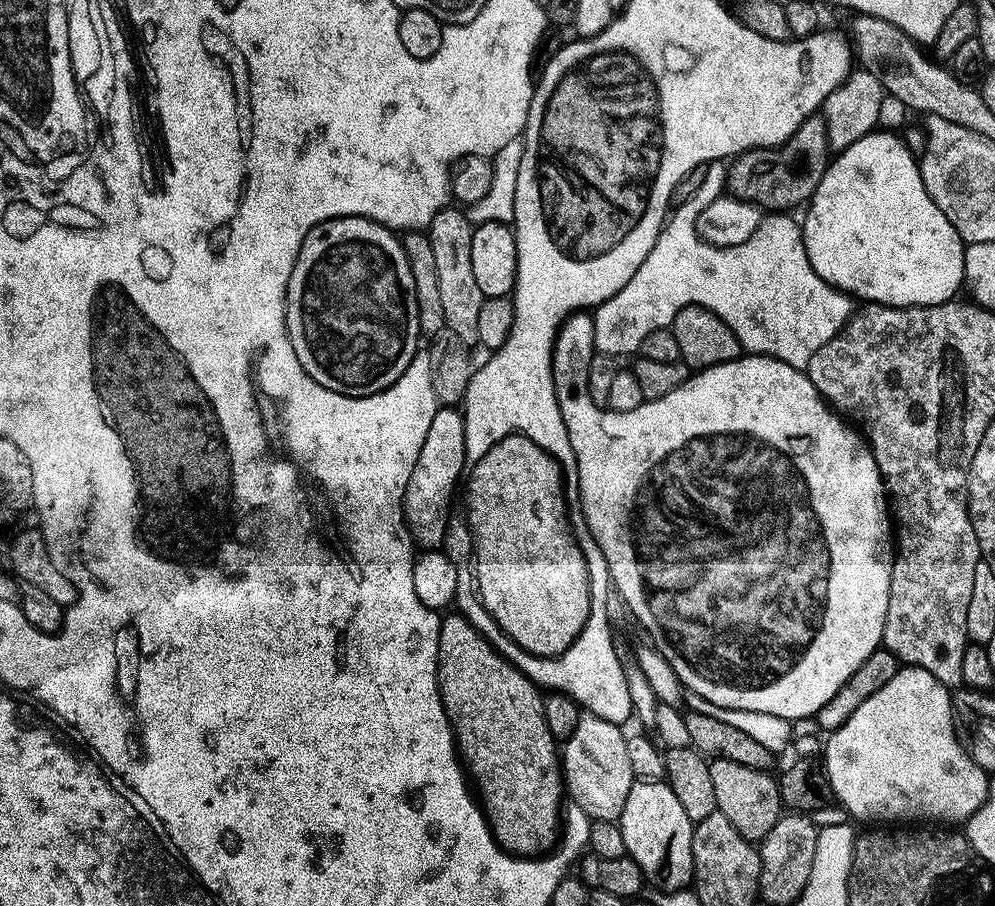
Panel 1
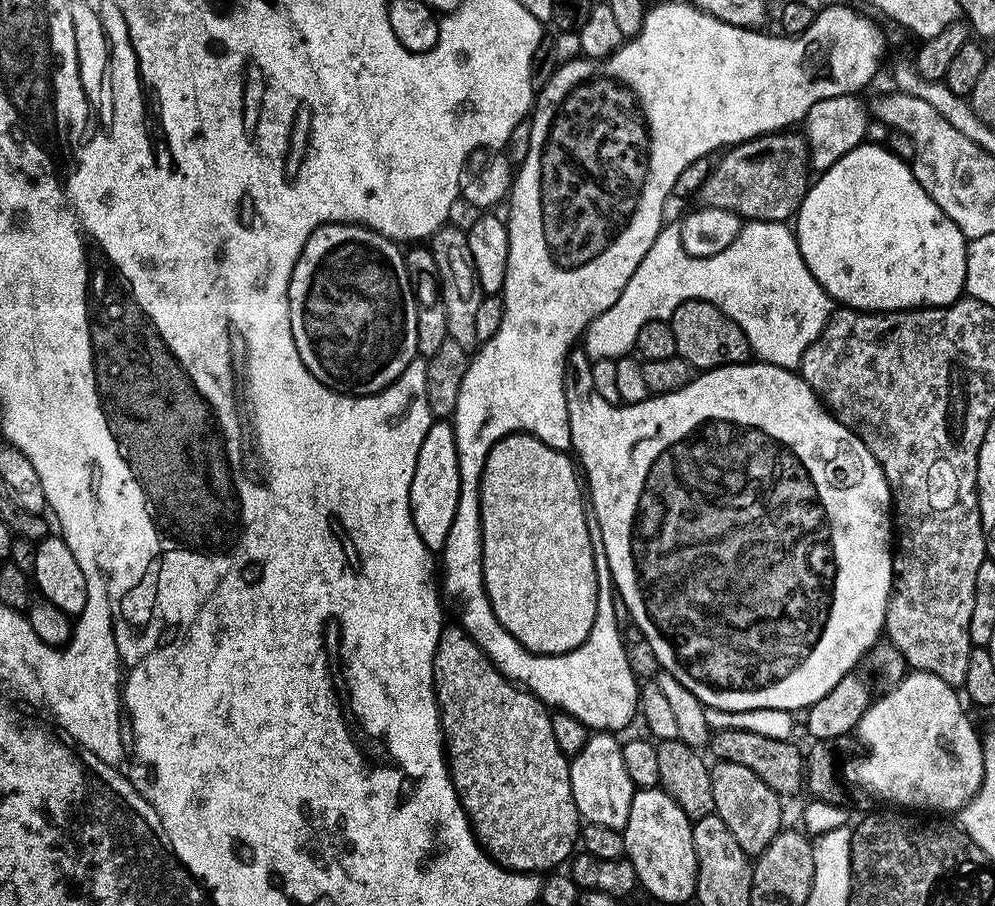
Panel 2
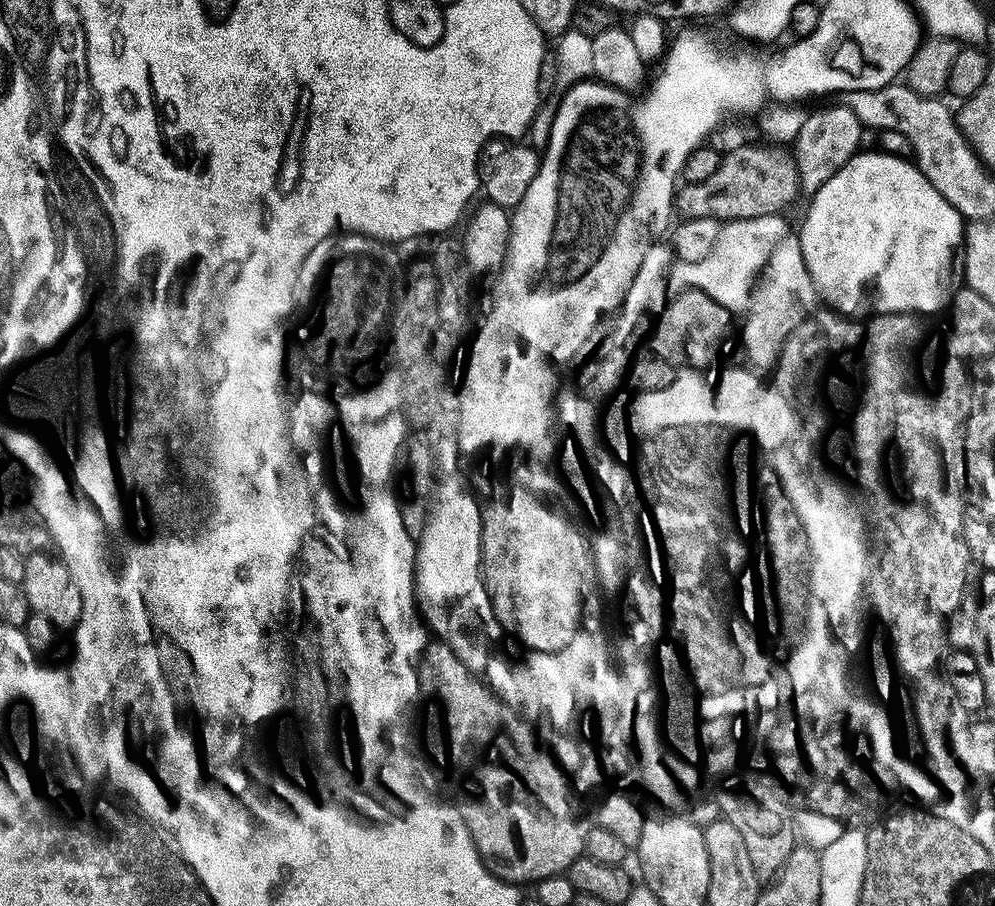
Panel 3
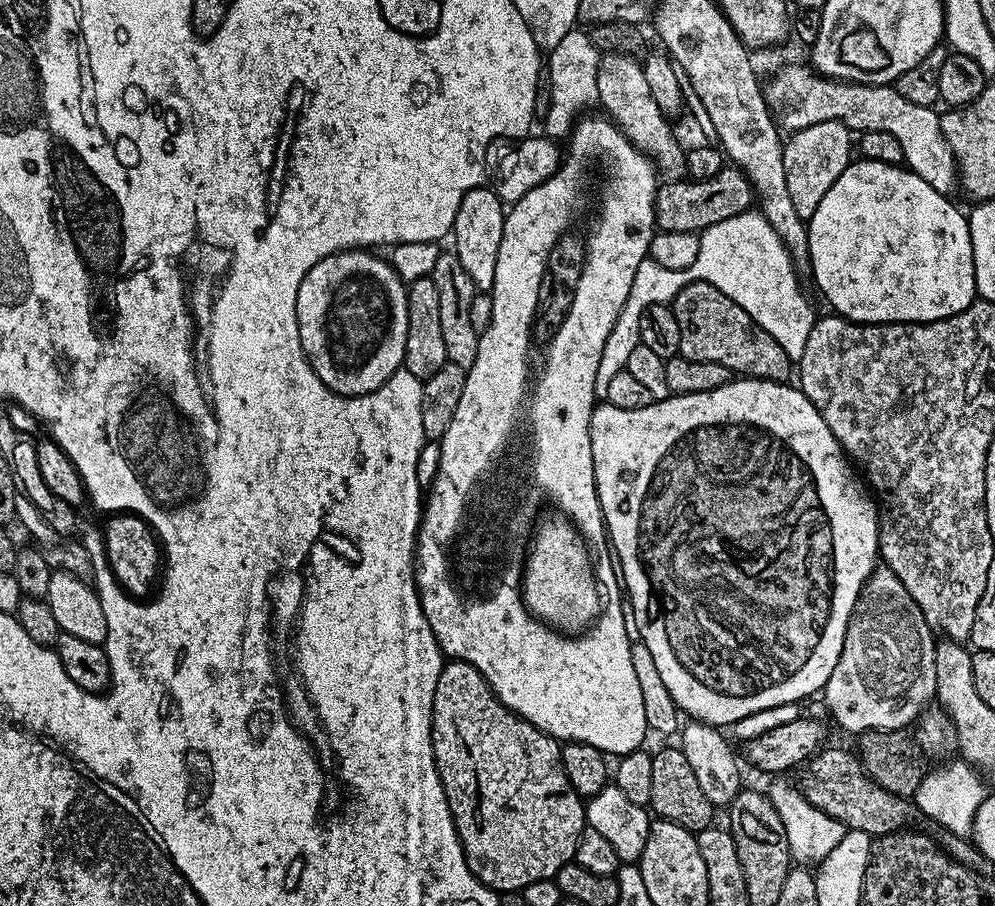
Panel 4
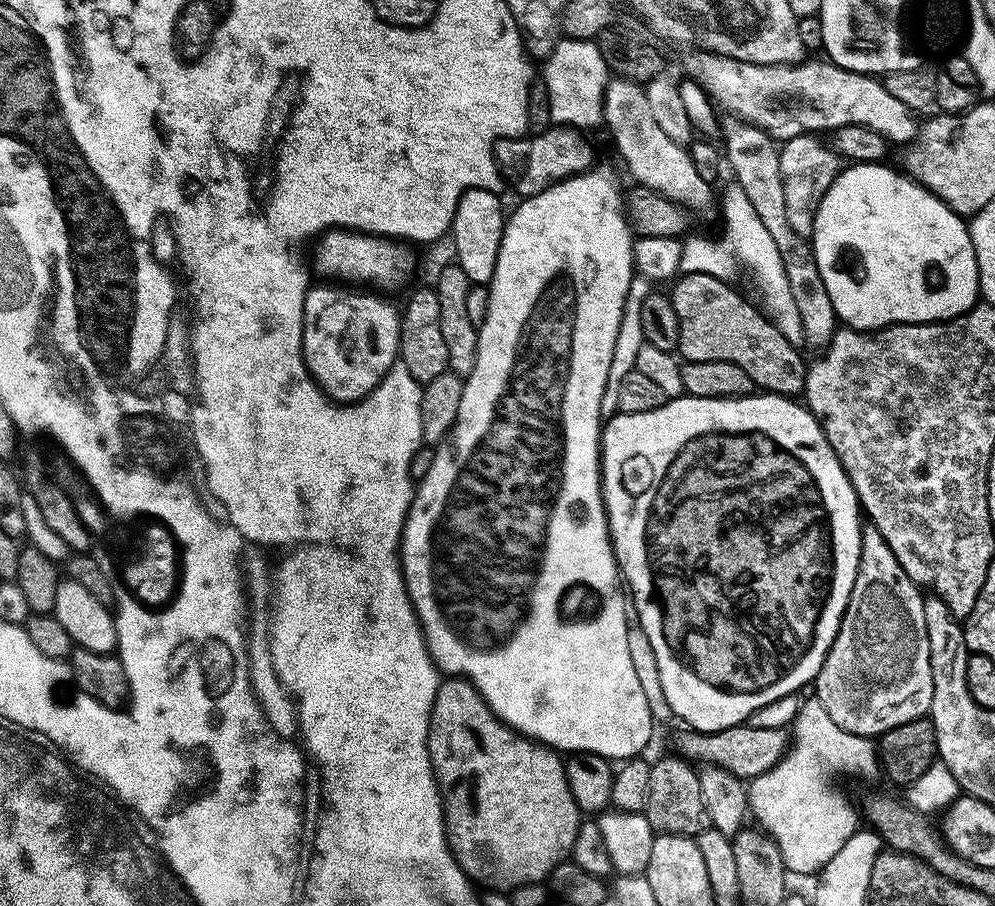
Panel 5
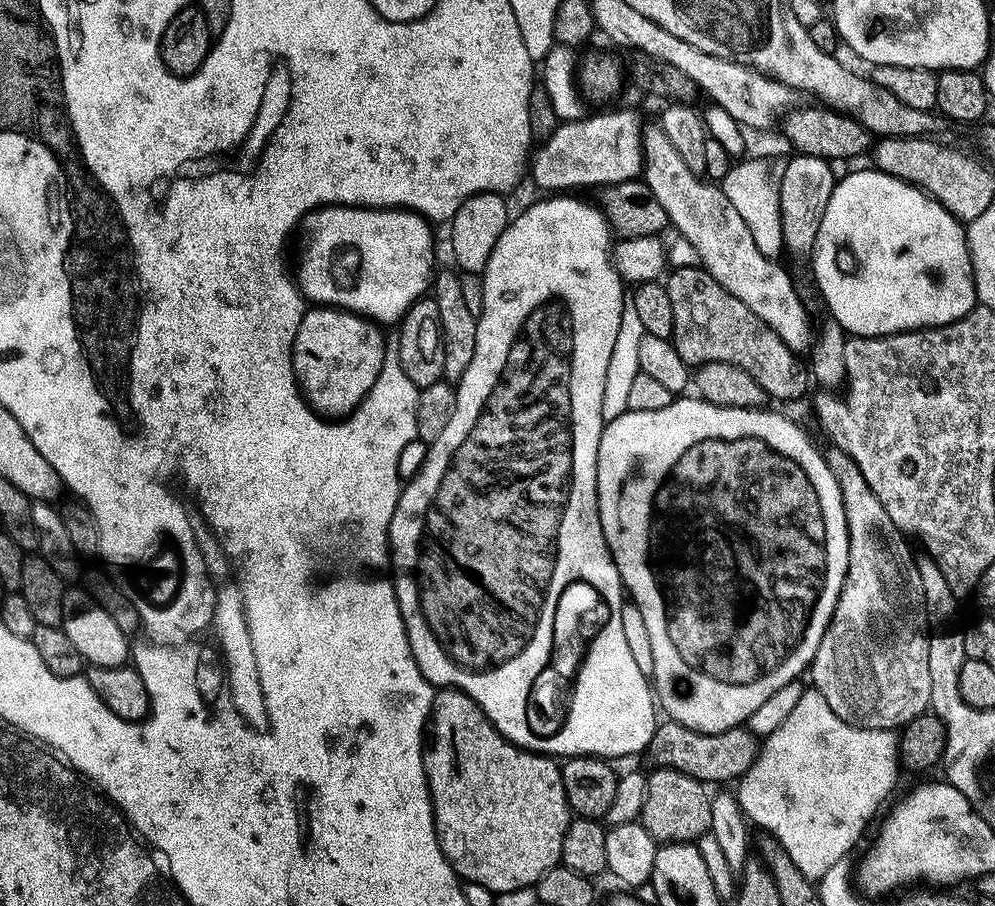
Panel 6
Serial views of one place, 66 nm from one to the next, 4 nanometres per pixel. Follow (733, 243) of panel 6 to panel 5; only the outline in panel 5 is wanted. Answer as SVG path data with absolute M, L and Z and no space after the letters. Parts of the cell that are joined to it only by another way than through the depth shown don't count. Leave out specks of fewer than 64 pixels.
M613 79L606 90L604 117L605 125L612 130L618 150L637 185L660 193L692 212L708 210L716 204L715 189L695 169L691 153L669 138L657 123L643 85L633 80Z

